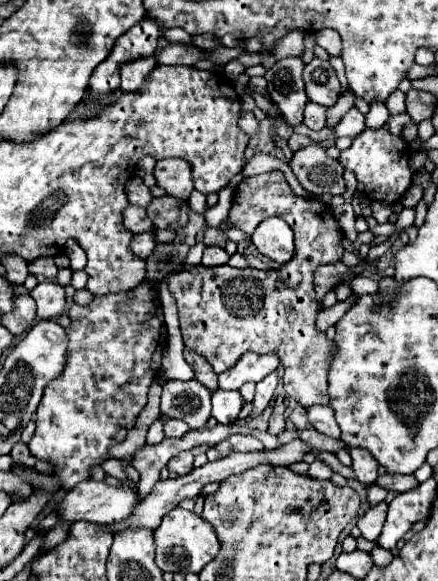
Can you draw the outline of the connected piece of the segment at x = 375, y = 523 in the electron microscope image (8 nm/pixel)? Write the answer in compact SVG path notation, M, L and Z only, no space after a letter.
M379 503L375 507L369 507L367 513L363 517L359 517L357 527L361 529L361 535L367 541L375 541L381 533L381 527L385 523L385 515L387 515L387 503Z

